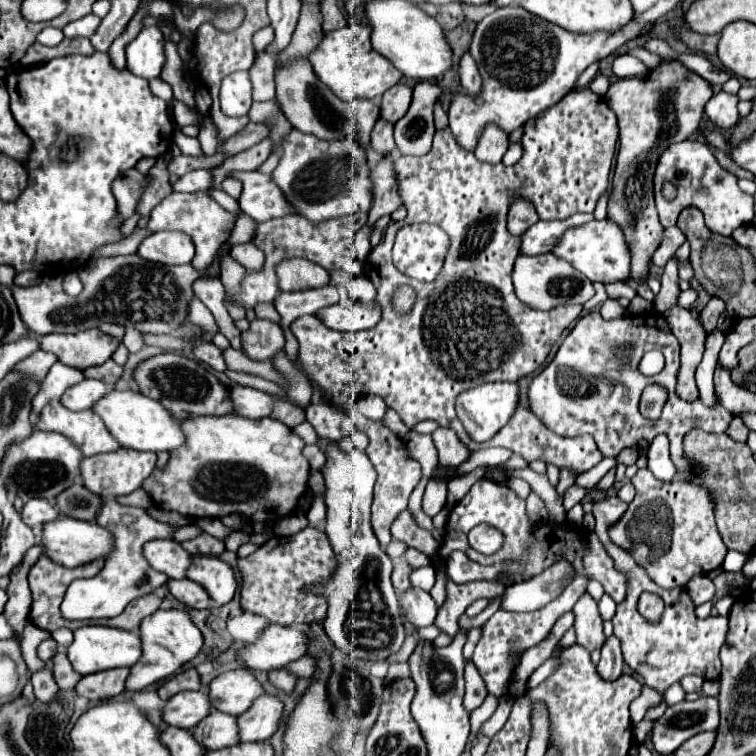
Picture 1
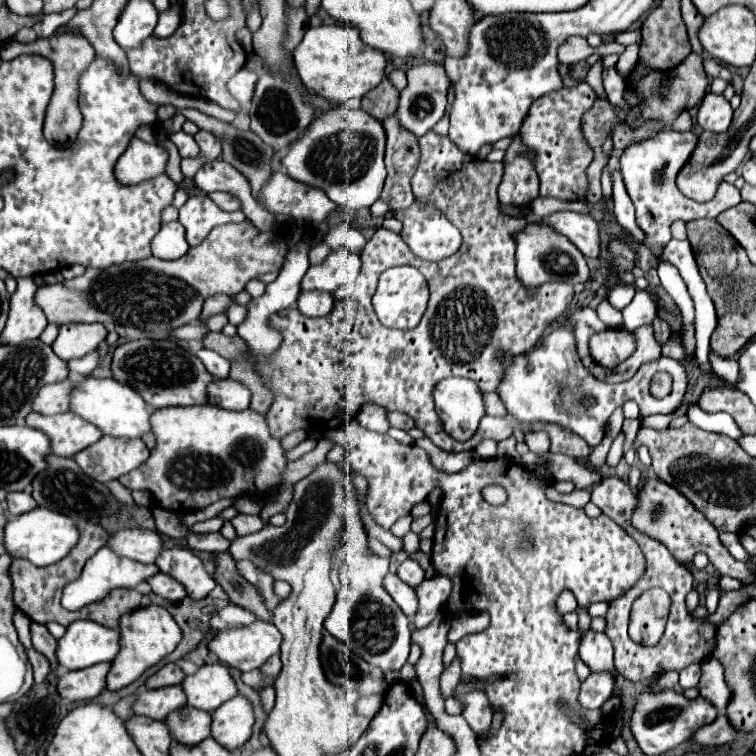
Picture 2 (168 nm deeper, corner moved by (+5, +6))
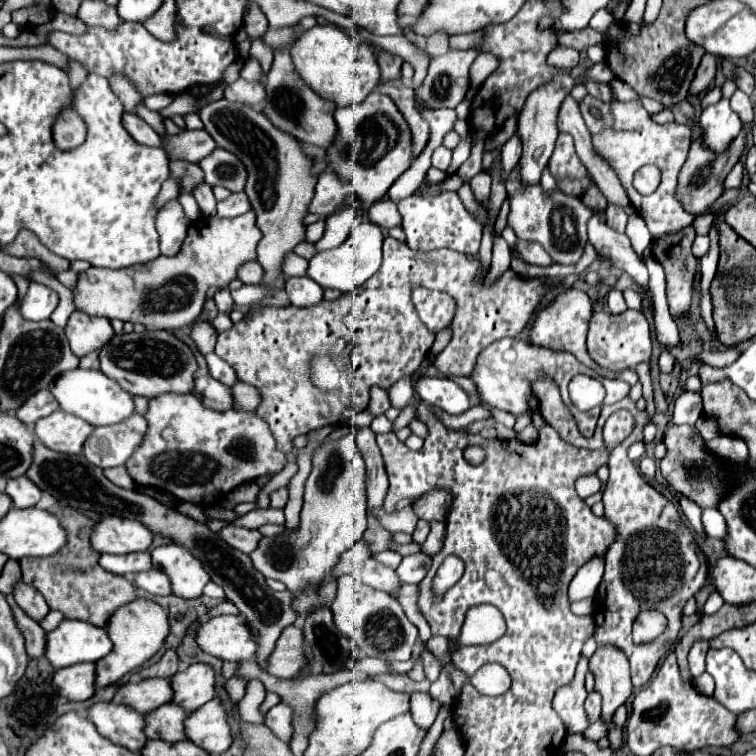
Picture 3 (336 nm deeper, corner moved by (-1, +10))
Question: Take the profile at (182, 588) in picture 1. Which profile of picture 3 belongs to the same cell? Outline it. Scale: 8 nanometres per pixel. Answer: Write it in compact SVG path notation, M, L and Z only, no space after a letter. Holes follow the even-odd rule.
M151 568L147 572L139 572L135 576L135 586L147 590L149 594L159 594L159 596L169 596L173 592L169 576L157 568Z

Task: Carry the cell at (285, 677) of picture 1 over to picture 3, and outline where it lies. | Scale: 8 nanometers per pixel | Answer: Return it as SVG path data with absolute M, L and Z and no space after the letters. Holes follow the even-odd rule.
M279 702L277 706L273 706L267 712L267 726L275 732L277 738L281 738L285 742L290 742L291 736L293 736L291 720L293 720L293 708L285 702Z

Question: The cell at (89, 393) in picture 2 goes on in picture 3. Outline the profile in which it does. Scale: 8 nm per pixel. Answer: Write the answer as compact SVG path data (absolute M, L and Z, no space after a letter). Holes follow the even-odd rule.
M71 370L63 372L55 384L49 386L51 392L55 392L55 398L59 400L59 406L63 412L69 412L73 416L81 416L91 426L109 426L125 422L135 412L135 402L129 392L119 388L115 380L105 376L101 370Z

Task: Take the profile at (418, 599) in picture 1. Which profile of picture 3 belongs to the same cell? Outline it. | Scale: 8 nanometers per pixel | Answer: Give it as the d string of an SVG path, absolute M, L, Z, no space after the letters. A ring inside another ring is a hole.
M369 558L363 564L363 582L371 584L375 590L383 590L389 594L395 594L401 590L401 582L397 578L397 572L389 566L375 562L373 558Z

